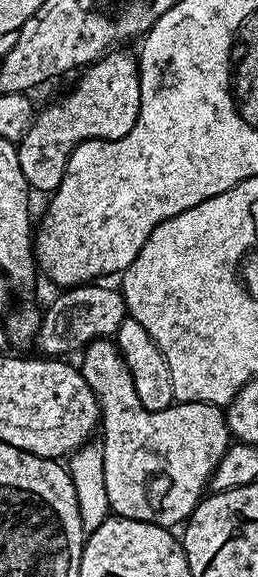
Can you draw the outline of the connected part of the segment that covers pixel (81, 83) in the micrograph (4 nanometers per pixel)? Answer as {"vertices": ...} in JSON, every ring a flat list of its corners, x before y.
{"vertices":[[126,49,107,51,77,76,74,88,59,103,37,112,21,143,17,144,24,177,35,192,53,193,64,177,68,157,76,145,89,139,119,139,128,134,140,113,138,61]]}

